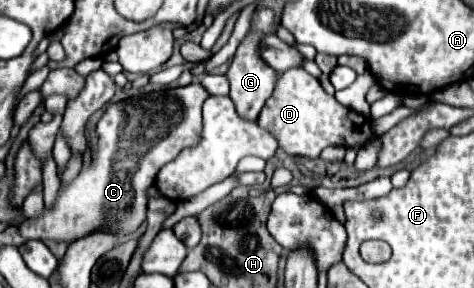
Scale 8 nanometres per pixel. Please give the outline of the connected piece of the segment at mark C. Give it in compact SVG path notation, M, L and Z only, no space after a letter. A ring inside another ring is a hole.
M188 84L184 88L166 88L142 96L134 96L116 104L108 104L100 122L98 122L98 154L94 162L86 162L76 180L72 180L62 192L58 192L58 200L54 210L46 210L42 218L26 220L20 224L20 234L26 240L64 240L72 242L82 238L98 228L116 230L120 236L136 230L146 220L146 190L154 184L158 170L172 162L182 148L194 146L200 140L202 132L202 104L208 98L208 90L200 88L200 84Z

